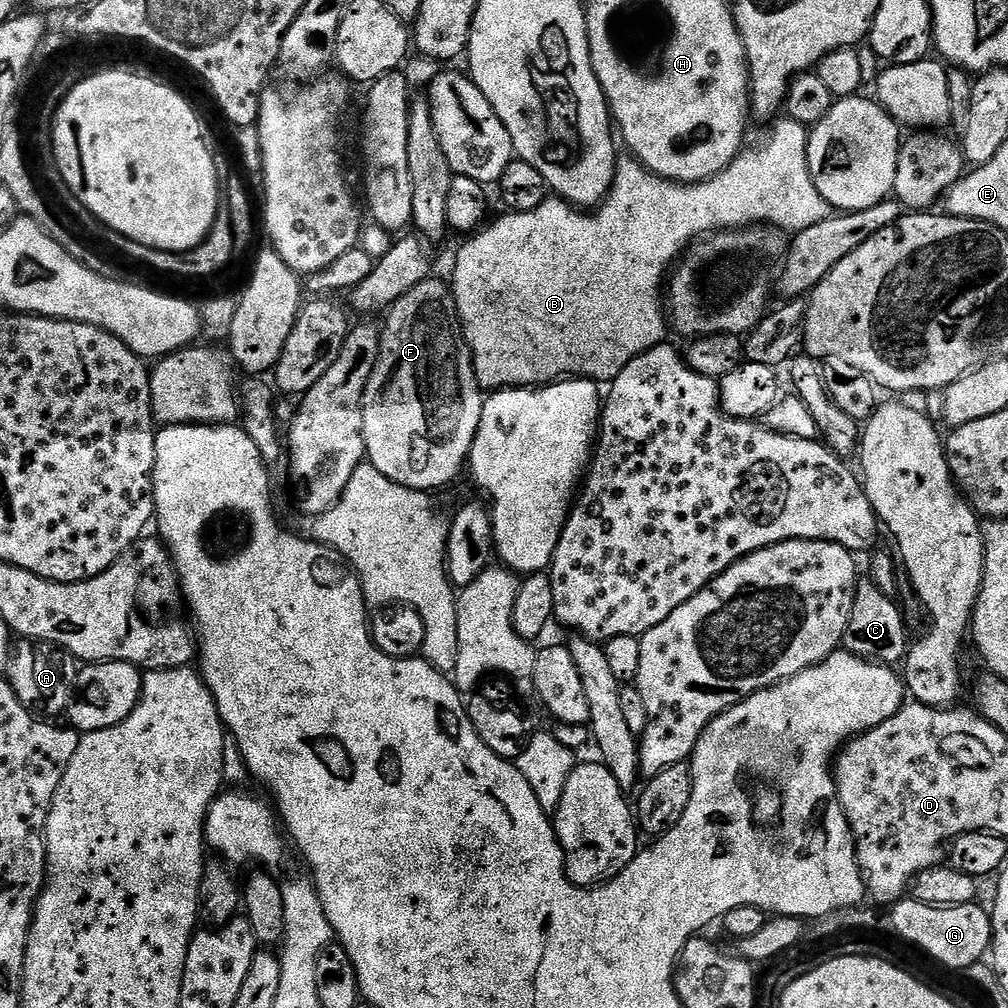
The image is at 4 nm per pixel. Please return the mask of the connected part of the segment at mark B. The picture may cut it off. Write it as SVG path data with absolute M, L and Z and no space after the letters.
M787 118L780 119L771 125L772 133L765 138L764 144L758 145L753 152L741 151L740 155L730 162L730 166L726 166L709 180L697 184L679 184L676 180L667 180L654 174L635 158L620 158L616 162L616 177L612 189L595 210L577 210L566 200L549 198L542 202L542 206L529 212L509 211L504 214L508 216L498 217L489 226L488 232L480 230L469 235L465 239L468 241L456 252L456 265L452 268L450 287L452 297L456 300L460 324L464 327L468 349L472 351L472 361L481 389L530 388L551 384L561 378L587 378L597 382L611 382L618 374L622 374L622 370L626 370L626 366L634 358L665 343L667 336L664 335L670 332L670 324L666 319L665 305L662 303L662 285L670 269L679 261L684 249L693 240L707 236L709 232L719 232L725 228L747 228L753 224L771 224L785 233L795 234L833 215L834 209L826 202L826 198L822 198L822 194L818 194L812 181L808 165L808 132L805 125Z

